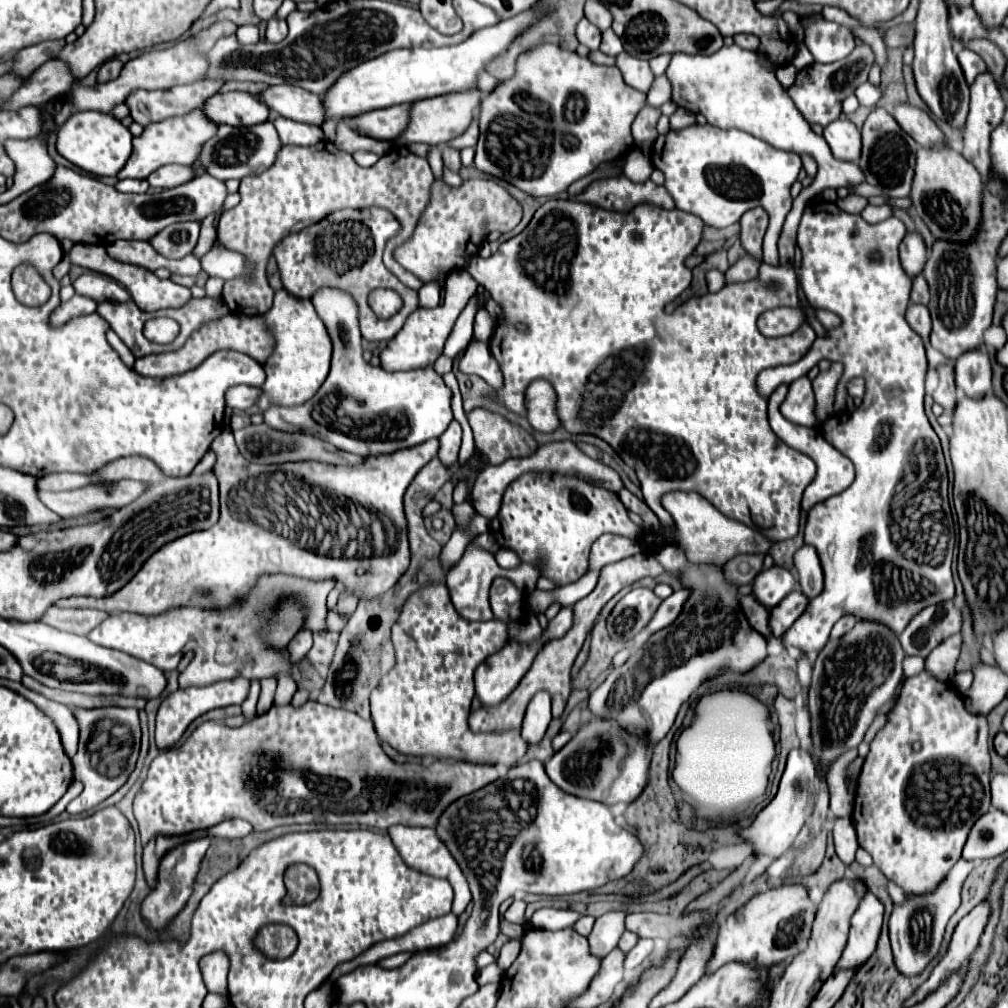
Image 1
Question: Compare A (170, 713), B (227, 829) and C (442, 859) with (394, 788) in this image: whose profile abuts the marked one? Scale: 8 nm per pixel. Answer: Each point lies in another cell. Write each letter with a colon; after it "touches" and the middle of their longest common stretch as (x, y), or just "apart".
A: touches (173, 744)
B: touches (235, 818)
C: touches (410, 826)

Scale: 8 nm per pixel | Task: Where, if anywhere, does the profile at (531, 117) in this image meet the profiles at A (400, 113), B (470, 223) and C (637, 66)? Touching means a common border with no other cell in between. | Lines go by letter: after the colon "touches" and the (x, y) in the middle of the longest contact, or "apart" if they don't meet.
A: apart
B: touches (490, 178)
C: touches (626, 82)

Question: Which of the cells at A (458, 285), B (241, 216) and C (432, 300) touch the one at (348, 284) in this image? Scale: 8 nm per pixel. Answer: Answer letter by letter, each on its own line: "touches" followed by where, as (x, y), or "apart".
A: touches (403, 324)
B: touches (385, 244)
C: touches (418, 298)

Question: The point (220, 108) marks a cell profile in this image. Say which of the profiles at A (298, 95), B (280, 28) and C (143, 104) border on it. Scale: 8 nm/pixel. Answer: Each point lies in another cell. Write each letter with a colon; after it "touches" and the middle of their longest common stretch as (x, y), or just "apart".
A: touches (265, 103)
B: apart
C: touches (209, 98)

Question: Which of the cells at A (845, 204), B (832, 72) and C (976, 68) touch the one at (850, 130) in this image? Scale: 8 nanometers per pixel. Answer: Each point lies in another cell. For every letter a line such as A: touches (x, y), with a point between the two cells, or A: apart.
A: apart
B: touches (833, 120)
C: apart

